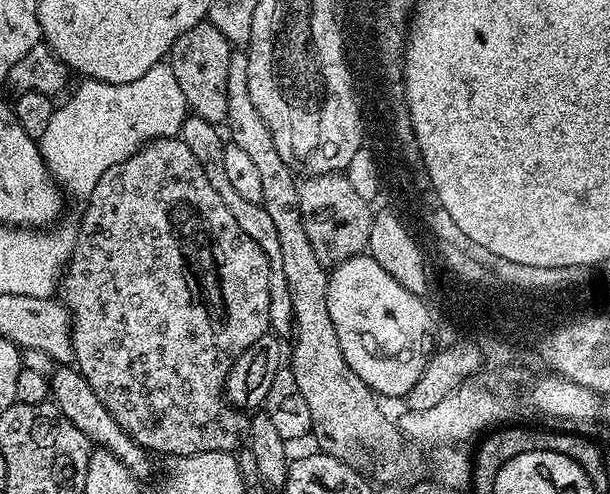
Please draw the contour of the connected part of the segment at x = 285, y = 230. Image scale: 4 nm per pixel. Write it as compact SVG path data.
M244 51L233 52L230 59L230 67L226 75L226 107L228 108L228 120L226 122L226 133L230 138L231 144L242 147L246 155L250 155L250 160L258 167L258 172L262 175L262 202L264 209L274 219L274 228L278 230L278 239L282 243L282 267L280 273L282 279L288 284L288 302L292 305L292 324L294 326L294 338L296 342L290 349L290 368L294 379L298 382L298 388L302 390L302 396L306 398L306 403L310 407L310 423L312 424L311 436L316 437L316 441L321 450L329 453L332 457L341 459L351 458L351 453L359 451L360 446L368 449L384 449L392 441L392 433L384 426L384 413L380 410L381 402L378 394L346 363L342 355L342 347L338 343L338 331L334 331L334 323L330 319L328 310L328 278L329 270L325 268L314 255L314 247L310 247L310 239L304 230L304 220L300 218L296 191L298 188L297 178L292 178L292 173L288 170L289 162L284 154L274 147L274 139L270 135L270 127L266 127L266 119L258 115L258 107L254 107L254 99L250 99L250 75L248 74L248 55Z

